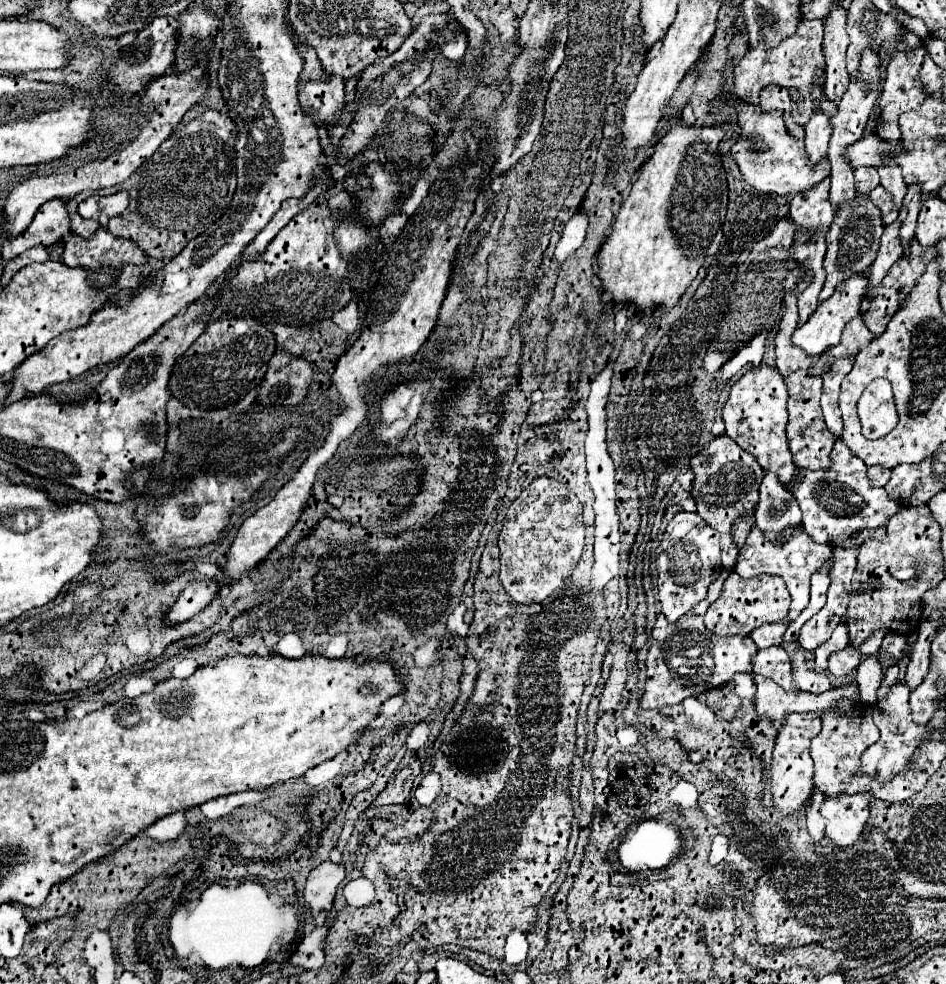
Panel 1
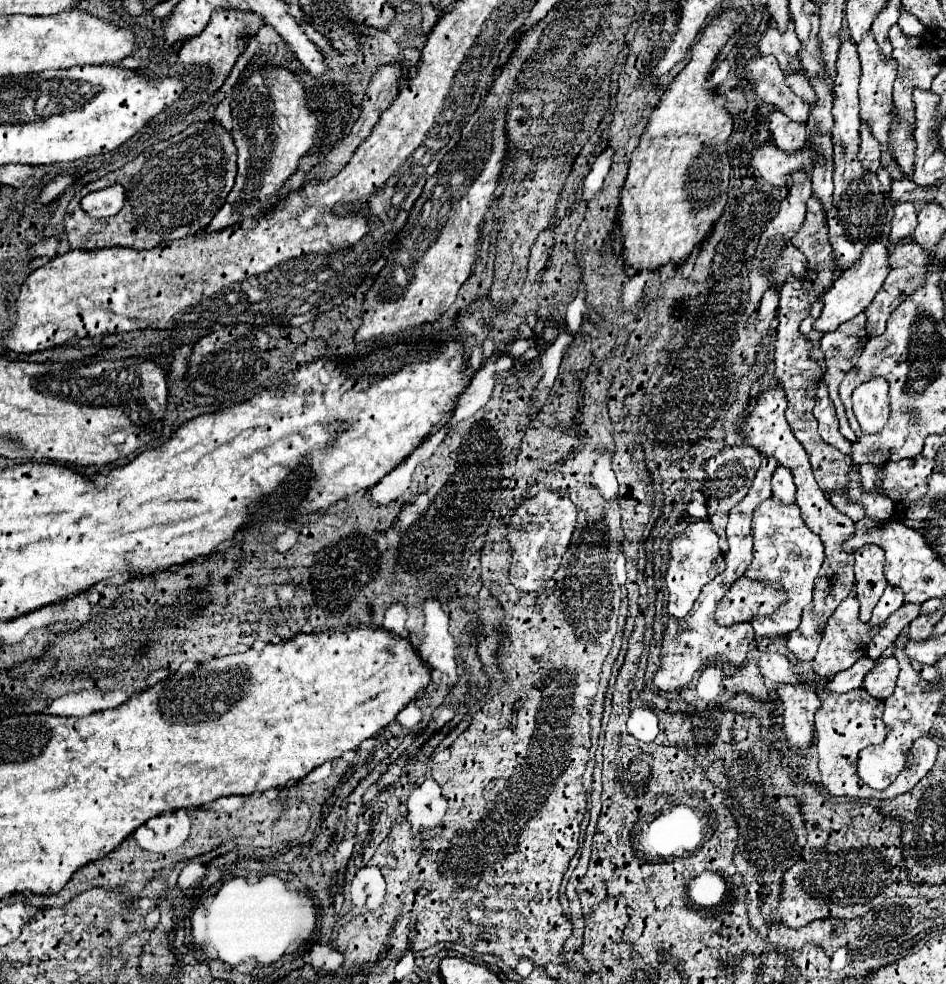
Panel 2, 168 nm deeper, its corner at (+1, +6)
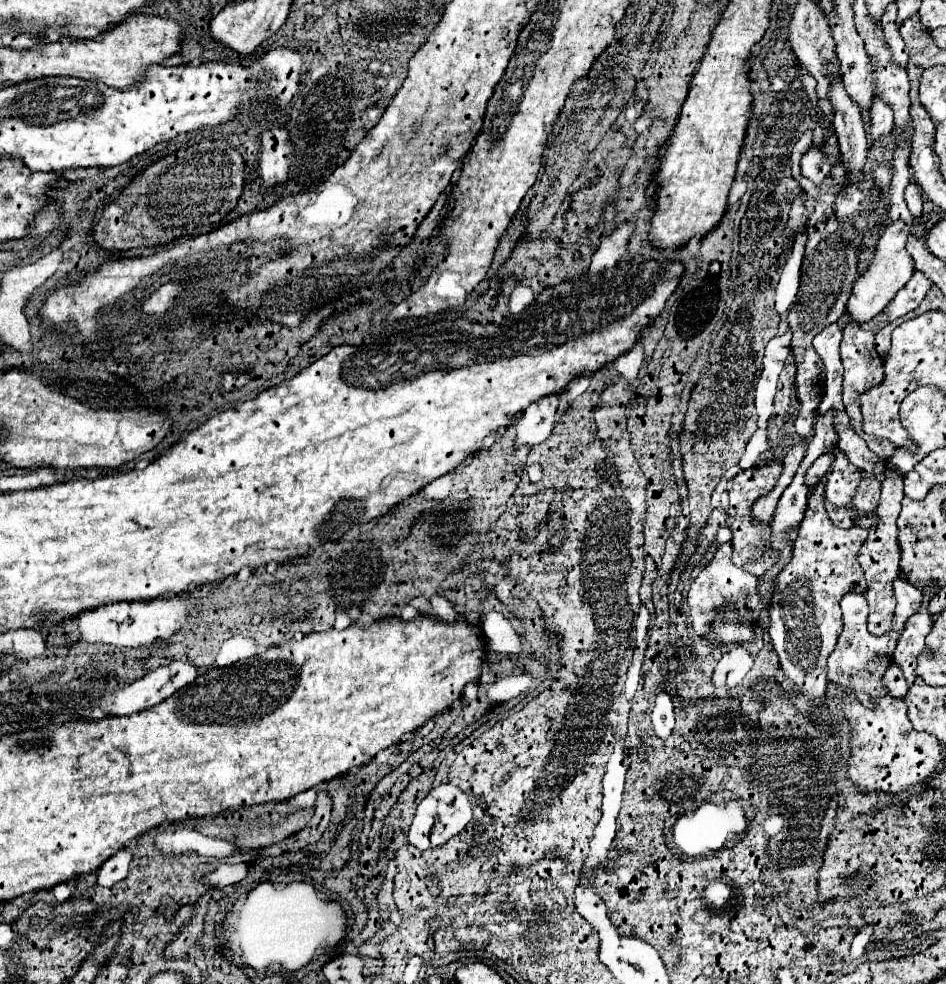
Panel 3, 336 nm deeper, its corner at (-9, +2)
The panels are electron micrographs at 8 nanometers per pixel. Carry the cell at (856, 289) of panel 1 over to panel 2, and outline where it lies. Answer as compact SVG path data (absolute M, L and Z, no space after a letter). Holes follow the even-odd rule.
M870 243L870 247L866 247L866 251L862 253L862 257L858 259L858 263L852 263L832 285L832 289L826 293L826 305L822 309L820 319L814 323L816 331L822 333L830 333L836 331L844 321L856 317L858 313L862 313L870 301L874 301L876 293L880 291L884 279L888 277L890 263L888 263L888 251L884 243Z

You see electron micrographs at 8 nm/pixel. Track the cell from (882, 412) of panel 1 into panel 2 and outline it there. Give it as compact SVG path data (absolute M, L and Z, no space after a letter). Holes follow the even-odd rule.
M878 377L868 383L862 383L854 395L854 415L860 423L860 429L864 433L876 433L880 431L890 415L888 407L888 383L886 379Z

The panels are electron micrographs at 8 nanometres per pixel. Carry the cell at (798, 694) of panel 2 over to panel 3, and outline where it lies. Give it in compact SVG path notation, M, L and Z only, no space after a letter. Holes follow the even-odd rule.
M822 497L808 499L808 511L804 521L800 523L798 537L794 541L794 557L788 567L784 567L782 575L778 577L778 587L776 595L772 597L772 627L768 629L774 651L780 657L780 667L784 675L796 685L796 689L812 703L824 699L826 695L826 659L834 651L836 639L842 629L842 611L840 611L840 599L846 593L864 593L866 591L866 581L864 581L864 571L858 563L858 549L868 537L868 530L858 526L851 529L840 529L836 527L828 513Z

